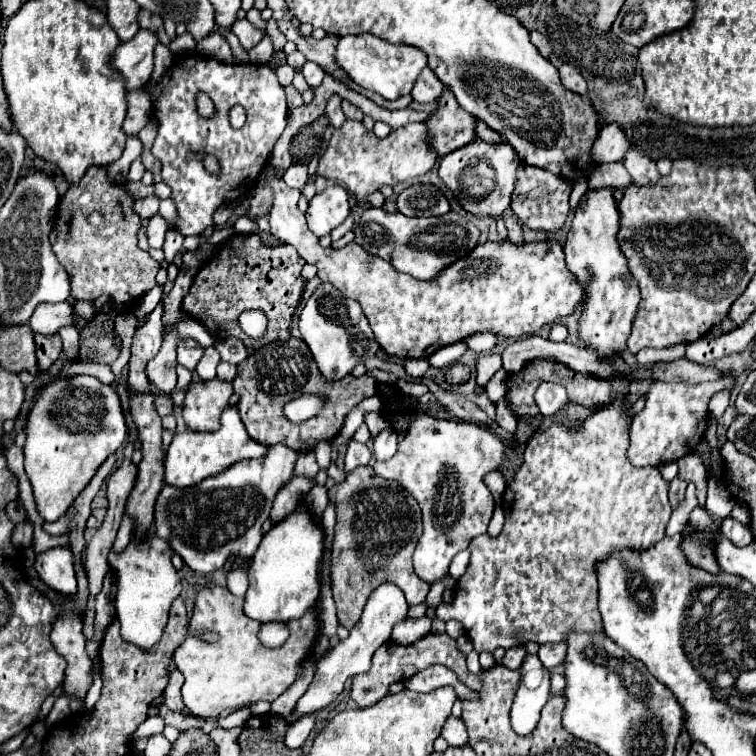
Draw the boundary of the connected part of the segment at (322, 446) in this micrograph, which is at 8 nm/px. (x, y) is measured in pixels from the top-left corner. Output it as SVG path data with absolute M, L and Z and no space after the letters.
M318 443L316 445L316 461L320 465L320 469L328 469L330 463L332 463L332 449L328 443Z

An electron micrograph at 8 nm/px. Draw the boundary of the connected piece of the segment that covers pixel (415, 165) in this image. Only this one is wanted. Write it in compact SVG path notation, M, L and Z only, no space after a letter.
M344 121L338 127L330 143L320 157L316 175L330 179L348 189L348 193L358 201L358 205L368 205L368 195L380 191L382 185L396 185L408 179L426 175L438 161L438 155L428 145L428 129L424 123L410 123L392 129L388 137L378 139L372 131L366 131L360 121Z

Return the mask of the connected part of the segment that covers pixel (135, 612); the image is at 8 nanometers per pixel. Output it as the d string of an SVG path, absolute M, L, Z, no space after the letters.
M146 535L142 541L130 541L130 545L120 553L108 555L108 563L118 573L118 593L116 593L116 619L120 621L120 633L126 641L150 649L166 627L168 609L182 591L182 581L178 571L170 561L172 549L166 539L156 535Z

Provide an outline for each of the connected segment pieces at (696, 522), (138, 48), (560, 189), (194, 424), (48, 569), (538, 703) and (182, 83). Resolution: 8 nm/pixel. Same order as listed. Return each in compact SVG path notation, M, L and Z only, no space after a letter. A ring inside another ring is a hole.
M696 507L688 515L688 525L692 527L692 531L682 537L680 545L686 561L706 573L720 573L722 569L714 555L714 541L720 531L718 525L704 507Z
M140 29L134 39L122 43L114 51L114 67L128 79L128 89L142 87L154 69L154 49L160 43L158 33Z
M518 165L516 189L514 189L514 197L512 197L512 211L522 221L522 225L526 225L534 231L556 233L562 229L562 225L570 213L570 207L568 207L570 191L572 191L572 183L568 179L562 179L562 177L552 175L550 171L544 171L538 167Z
M212 379L192 383L186 391L184 421L192 431L216 431L220 427L220 413L232 397L232 383Z
M52 547L36 555L34 563L40 579L54 591L74 595L78 591L78 581L74 573L74 553L68 547Z
M526 655L520 673L522 681L510 711L510 719L512 729L518 735L528 735L534 731L540 711L550 697L550 671L542 665L542 661L538 661L536 655Z
M194 53L180 55L172 67L162 75L160 83L150 87L152 97L152 117L158 123L158 135L152 145L152 155L162 163L162 181L172 187L172 201L178 207L178 223L176 229L184 235L202 233L208 225L212 225L212 215L222 203L230 203L236 197L250 193L256 185L258 175L262 173L268 155L276 139L282 135L288 121L288 107L284 89L278 83L276 75L266 65L234 65L220 63L210 57L200 57ZM204 91L216 105L216 115L212 119L202 119L196 113L196 93ZM234 105L242 105L246 109L246 123L242 129L232 129L228 121L228 111ZM204 155L214 155L220 163L218 173L208 173L202 165Z

